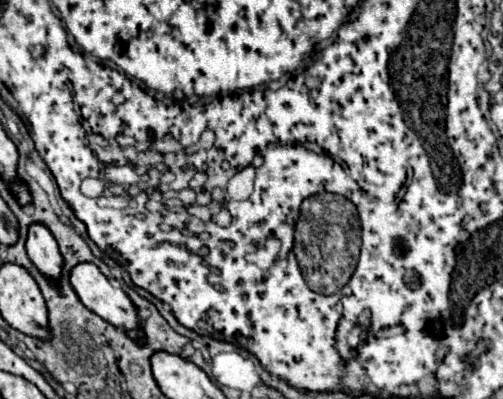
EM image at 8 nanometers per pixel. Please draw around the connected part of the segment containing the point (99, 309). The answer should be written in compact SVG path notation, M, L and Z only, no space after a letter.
M80 262L80 264L76 264L76 266L70 270L70 286L74 288L74 292L78 294L80 302L82 302L88 310L92 310L94 314L98 314L100 318L108 320L108 322L114 324L114 326L124 328L132 338L136 338L136 340L140 340L140 342L144 340L144 336L142 336L142 332L140 332L140 318L138 318L138 312L136 312L134 304L132 304L130 298L124 294L122 288L114 288L114 286L108 282L108 278L98 270L96 264L92 264L92 262Z

